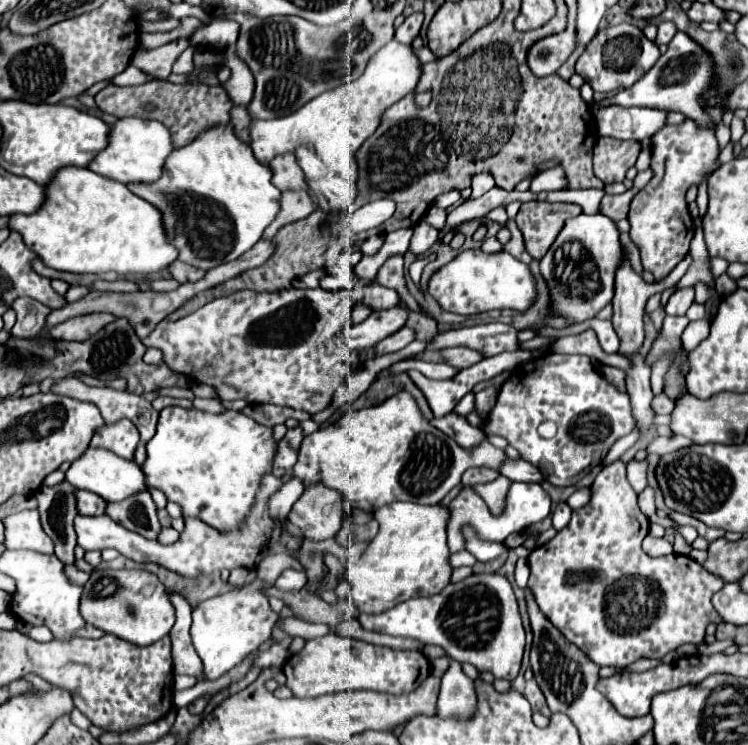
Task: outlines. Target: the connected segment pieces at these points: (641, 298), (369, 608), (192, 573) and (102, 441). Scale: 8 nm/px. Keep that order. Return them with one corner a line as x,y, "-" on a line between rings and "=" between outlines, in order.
625,253
625,261
623,261
623,265
619,267
619,273
615,275
617,279
615,279
615,297
613,297
613,317
611,317
613,329
615,329
615,333
619,335
619,341
621,341
619,353
621,353
623,357
633,357
633,355
637,355
639,349
643,347
643,341
645,341
643,315
645,315
645,303
647,303
647,299
649,299
653,293
662,293
664,290
675,286
686,273
691,262
691,256
687,255
664,280
649,285
649,283
645,283
645,281
631,269
631,263
629,263
627,253
=
391,503
375,513
381,529
361,553
351,581
351,601
363,613
381,613
411,597
439,593
451,581
451,561
447,547
447,505
=
267,475
263,477
263,485
259,489
259,501
255,503
255,509
251,509
251,521
239,529
239,533
215,533
209,525
203,525
203,521
185,521
185,531
181,533
179,541
173,545
163,545
159,541
149,541
139,533
131,533
129,529
123,529
123,525
111,521
111,517
83,517
79,515
75,521
75,531
77,531
77,545
81,545
85,551
97,549
103,551
107,547
117,549
123,557
137,561
137,563
155,563
159,567
165,567
177,575
197,579
201,575
211,575
219,573
223,569
237,569
237,567
249,567
257,569
263,557
267,555
269,543
277,543
277,553
287,553
295,559
301,557
301,549
291,551
283,543
283,529
281,525
269,517
267,513
267,503
269,499
283,487
283,479
277,475
=
123,419
113,425
105,425
103,429
97,429
89,447
103,447
123,459
133,459
137,445
139,445
137,427
131,421

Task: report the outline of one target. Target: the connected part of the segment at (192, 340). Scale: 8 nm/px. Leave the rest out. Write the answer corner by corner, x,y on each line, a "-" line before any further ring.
375,283
373,287
363,287
359,291
339,289
283,289
277,293
257,293
257,291
237,291
227,297
213,299
211,303
199,307
195,313
179,321
161,321
155,331
143,339
147,347
157,347
165,355
165,363
181,375
193,377
197,383
207,383
217,389
223,401
247,399
249,403
273,403
281,407
301,409
315,415
329,407
335,389
341,385
339,371
335,369
339,359
331,359
331,351
325,347
327,337
339,333
343,325
351,323
351,309
355,301
363,301
373,307
373,311
389,309
399,303
395,289

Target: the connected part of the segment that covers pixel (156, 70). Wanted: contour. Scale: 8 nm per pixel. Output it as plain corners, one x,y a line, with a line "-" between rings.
177,39
169,45
149,49
149,51
137,51
131,59
131,65
141,69
153,79
167,79
171,75
171,67
177,61
177,57
189,47
189,39

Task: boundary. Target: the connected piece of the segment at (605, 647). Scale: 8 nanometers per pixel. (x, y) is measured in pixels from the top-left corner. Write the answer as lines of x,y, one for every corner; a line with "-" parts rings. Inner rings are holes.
619,459
599,471
593,481
591,501
575,509
571,521
551,541
533,549
527,557
531,567
529,587
539,609
571,643
601,667
627,667
641,657
661,659
683,643
701,643
709,623
723,623
711,605
711,595
717,591
717,585
725,585
723,579
687,555
671,553
665,557
649,557
641,549
641,541
647,533
649,519
641,513
637,493
625,477
625,463
-
573,573
585,573
589,577
579,577
579,581
573,583

